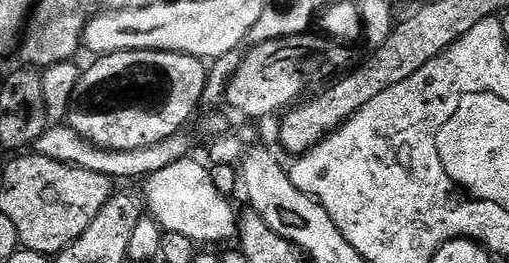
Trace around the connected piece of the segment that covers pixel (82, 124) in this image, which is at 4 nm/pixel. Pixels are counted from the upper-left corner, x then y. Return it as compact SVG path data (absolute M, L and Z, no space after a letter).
M141 51L95 63L87 70L76 117L70 120L68 126L94 147L127 151L156 145L183 130L192 105L202 99L207 70L207 60L190 51Z

